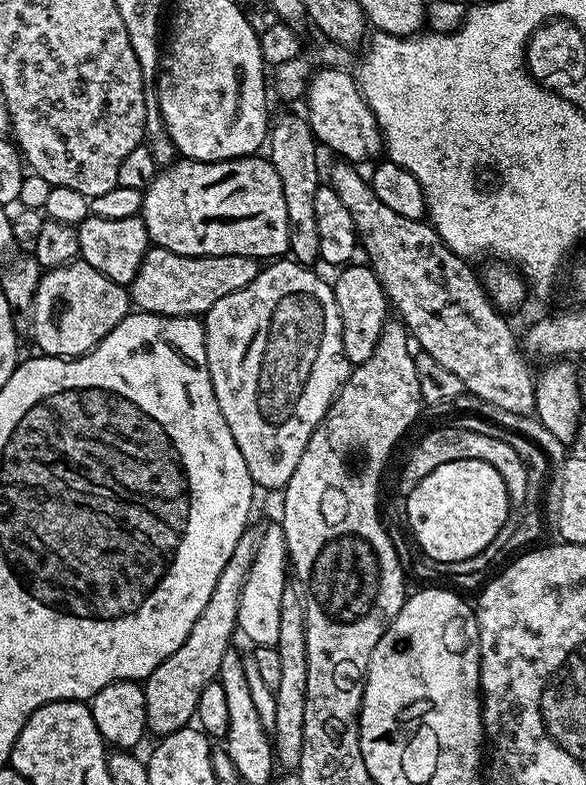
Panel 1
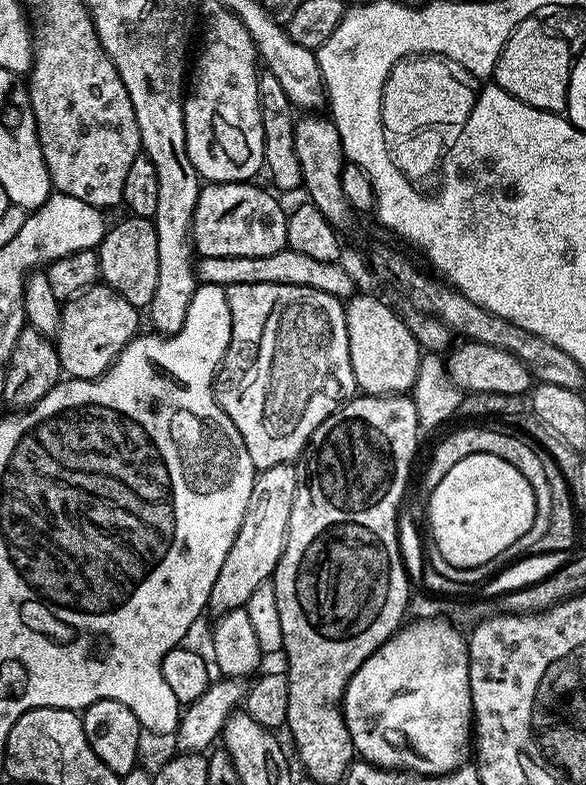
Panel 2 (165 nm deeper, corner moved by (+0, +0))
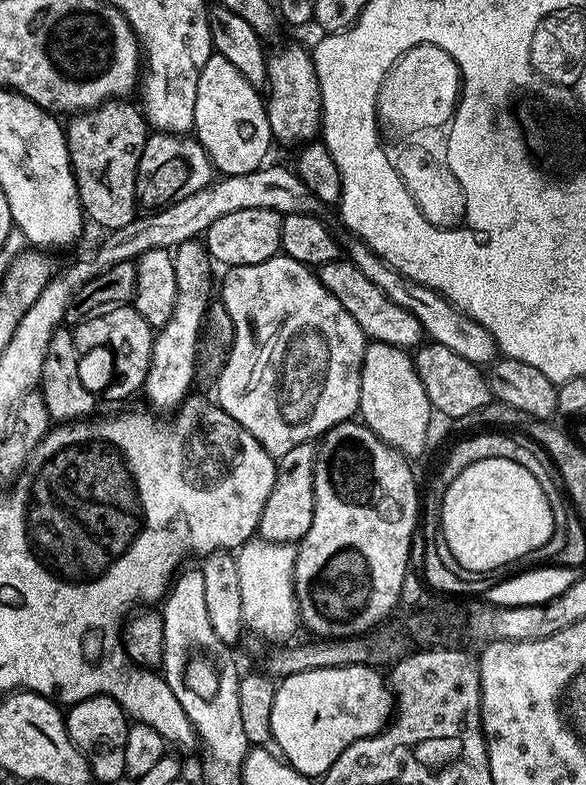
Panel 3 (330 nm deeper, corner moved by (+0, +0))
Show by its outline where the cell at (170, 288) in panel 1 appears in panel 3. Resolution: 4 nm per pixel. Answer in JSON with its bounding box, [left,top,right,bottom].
[318,258,425,350]

